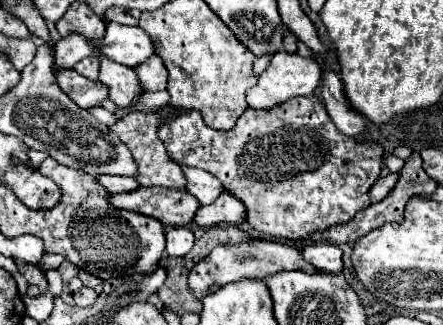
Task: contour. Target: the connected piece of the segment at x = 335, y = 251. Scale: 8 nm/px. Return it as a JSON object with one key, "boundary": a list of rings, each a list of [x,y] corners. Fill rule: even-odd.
{"boundary":[[[319,243],[317,247],[303,247],[303,259],[309,265],[315,265],[319,271],[325,273],[341,273],[343,271],[343,261],[341,255],[343,251],[339,245],[333,243]]]}

